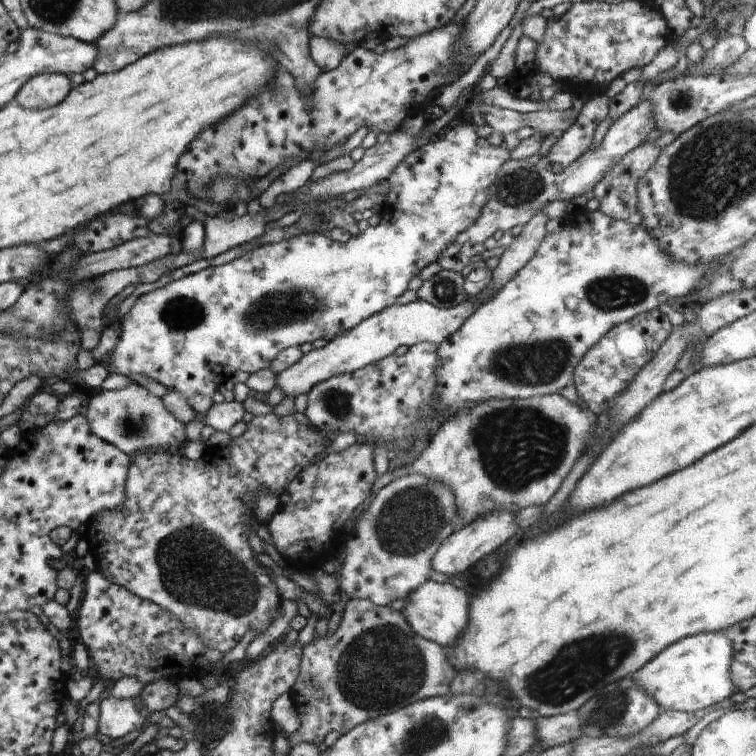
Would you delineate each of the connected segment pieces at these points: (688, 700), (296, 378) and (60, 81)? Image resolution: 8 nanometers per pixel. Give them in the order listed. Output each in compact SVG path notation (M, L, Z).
M725 631L687 636L657 654L631 676L636 688L642 688L661 709L694 713L706 706L720 704L733 695L730 680L732 642Z
M488 292L486 296L467 297L464 302L450 309L438 308L420 299L401 306L392 305L384 308L378 314L357 324L352 330L342 332L340 336L328 341L324 347L312 349L296 364L279 372L275 387L280 388L284 396L291 395L296 398L300 394L308 394L316 384L332 376L366 368L369 364L390 356L400 346L411 347L419 342L438 346L450 332L459 329L480 304L490 300L494 294L496 292Z
M38 74L19 88L15 99L25 109L52 108L63 102L72 87L71 77L64 74Z

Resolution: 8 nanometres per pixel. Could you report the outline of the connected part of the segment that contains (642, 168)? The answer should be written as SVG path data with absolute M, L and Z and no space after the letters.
M646 140L642 145L630 150L622 160L618 160L618 164L614 164L608 170L606 176L593 187L594 198L600 203L599 209L602 214L606 214L606 216L610 216L610 218L616 220L638 220L638 198L636 190L638 180L658 160L660 152L662 152L662 148L655 146L654 141Z

